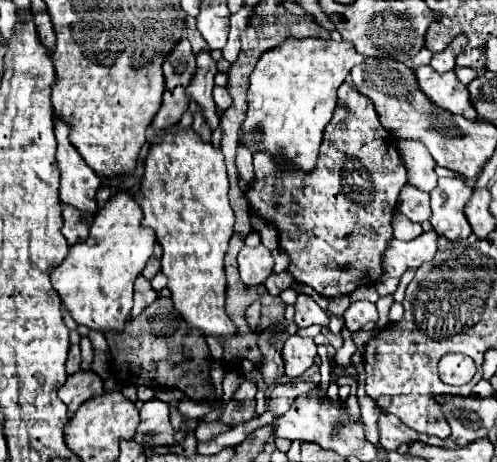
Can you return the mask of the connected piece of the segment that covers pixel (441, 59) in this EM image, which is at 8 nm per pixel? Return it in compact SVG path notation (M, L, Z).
M465 35L455 37L453 43L451 43L443 53L433 55L433 59L431 59L431 67L437 69L439 73L447 73L447 71L455 69L455 53L457 53L459 49L463 49L463 45L467 45L467 37L465 37Z

